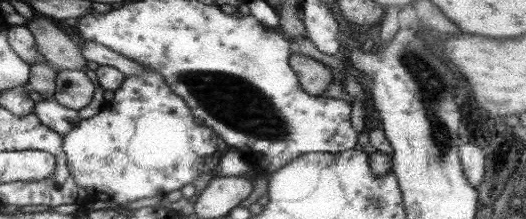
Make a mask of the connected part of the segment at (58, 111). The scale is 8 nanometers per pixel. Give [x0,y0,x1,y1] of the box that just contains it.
[33,100,78,136]

